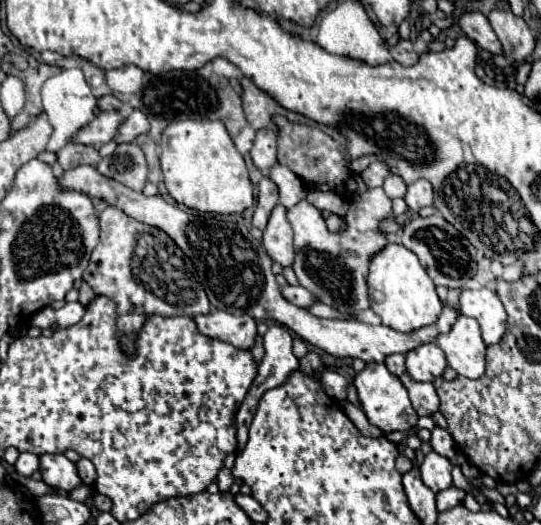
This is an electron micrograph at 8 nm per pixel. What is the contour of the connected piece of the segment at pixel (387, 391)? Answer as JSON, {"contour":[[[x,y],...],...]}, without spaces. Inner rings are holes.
{"contour":[[[367,364],[365,370],[355,376],[353,382],[357,386],[359,400],[363,404],[363,412],[367,414],[367,418],[373,426],[381,428],[383,432],[391,432],[391,430],[403,432],[403,430],[409,430],[409,428],[417,426],[419,416],[411,406],[411,400],[407,396],[405,386],[401,384],[401,380],[395,374],[391,374],[387,370],[385,364]]]}

